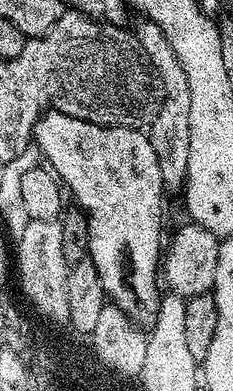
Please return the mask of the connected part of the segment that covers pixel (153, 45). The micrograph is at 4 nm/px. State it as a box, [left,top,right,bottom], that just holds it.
[136,20,192,194]

